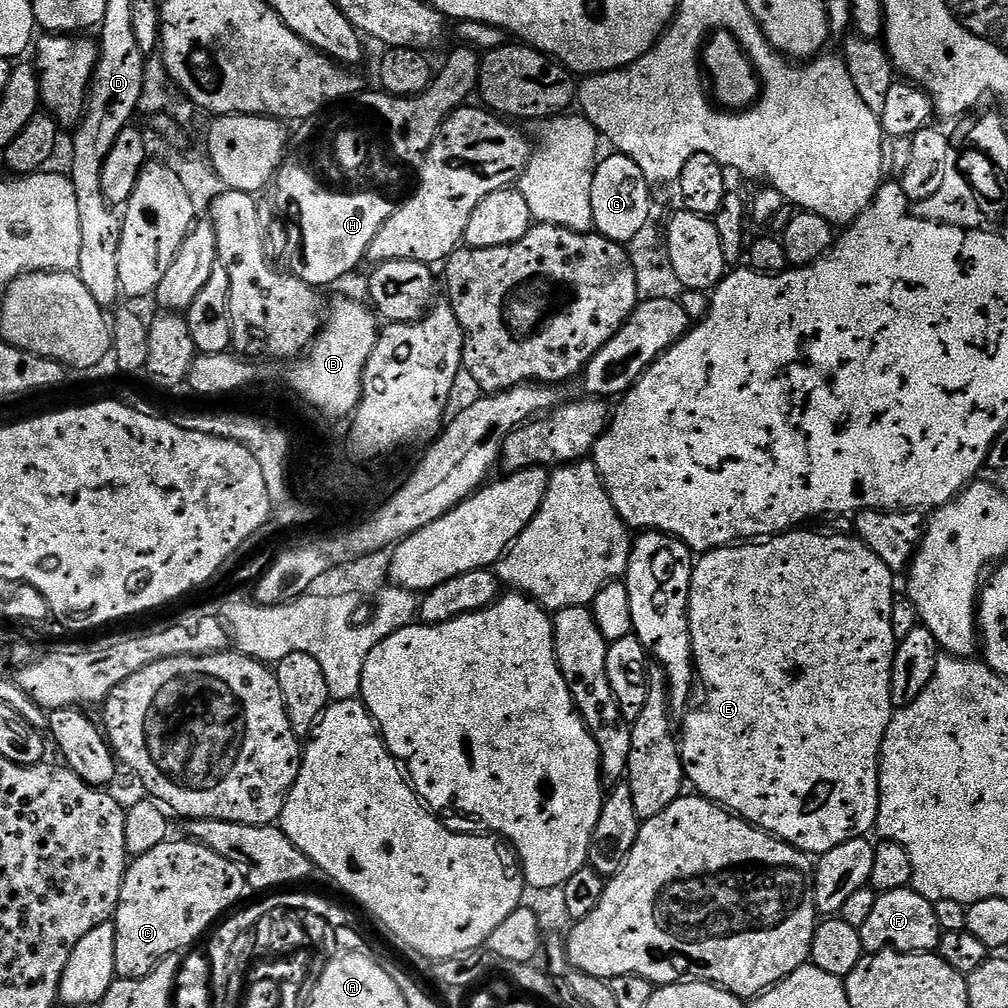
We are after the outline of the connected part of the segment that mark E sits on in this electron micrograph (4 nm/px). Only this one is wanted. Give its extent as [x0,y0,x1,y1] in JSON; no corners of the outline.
[679,530,898,854]

